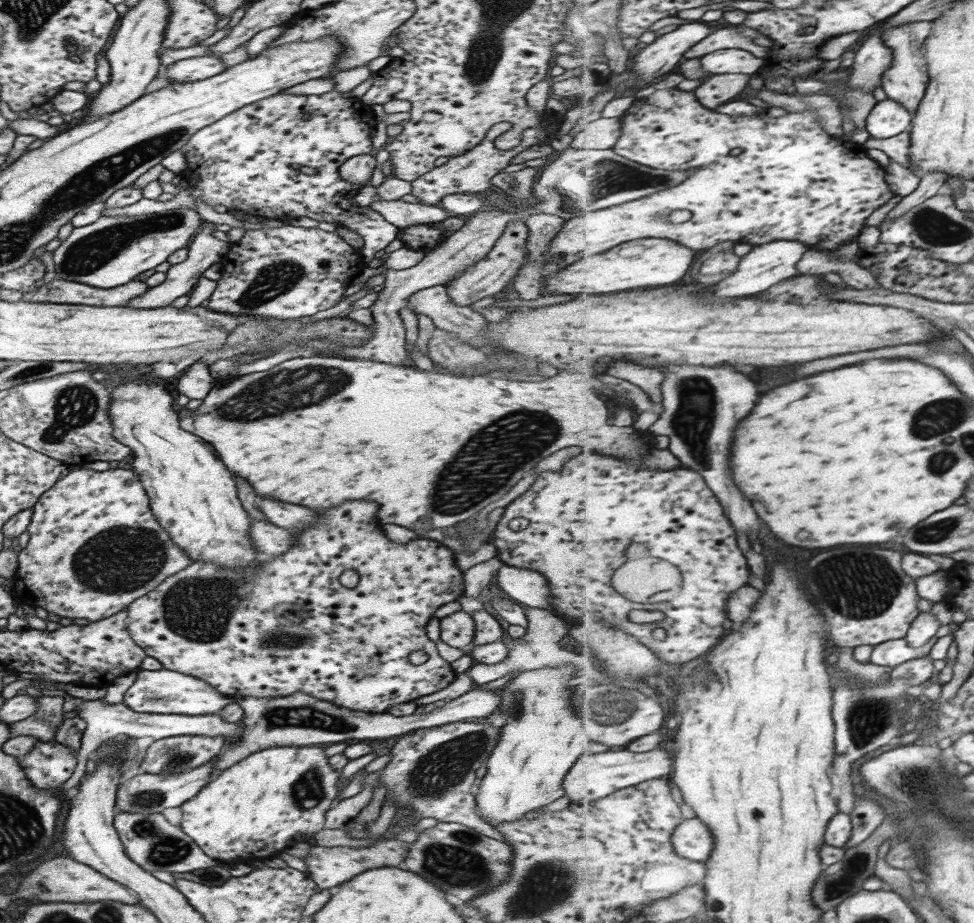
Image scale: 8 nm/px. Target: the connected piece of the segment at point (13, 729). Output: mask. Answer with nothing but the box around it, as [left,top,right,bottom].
[10,692,65,742]

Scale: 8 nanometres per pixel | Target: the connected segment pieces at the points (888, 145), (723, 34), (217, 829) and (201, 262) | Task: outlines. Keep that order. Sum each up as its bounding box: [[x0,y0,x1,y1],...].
[[864,130,925,178],[685,28,769,58],[179,745,339,863],[125,221,231,308]]

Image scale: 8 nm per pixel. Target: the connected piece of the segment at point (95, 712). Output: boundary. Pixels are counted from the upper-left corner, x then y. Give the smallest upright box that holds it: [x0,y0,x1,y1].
[73,699,242,778]

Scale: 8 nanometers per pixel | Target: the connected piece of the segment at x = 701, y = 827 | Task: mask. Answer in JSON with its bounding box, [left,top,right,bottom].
[672,817,715,862]

